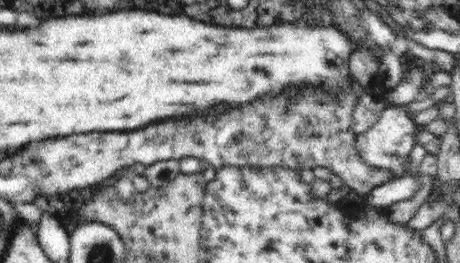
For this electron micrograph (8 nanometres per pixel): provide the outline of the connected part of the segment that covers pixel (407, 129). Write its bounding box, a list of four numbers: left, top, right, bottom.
[355,105,417,178]

